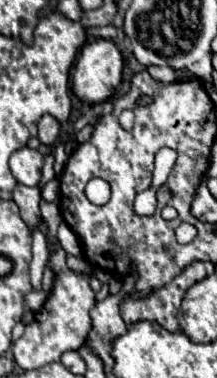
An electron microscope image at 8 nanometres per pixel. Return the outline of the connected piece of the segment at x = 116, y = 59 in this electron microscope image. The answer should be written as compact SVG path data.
M109 40L87 42L73 72L73 94L87 104L105 102L121 84L123 56Z

